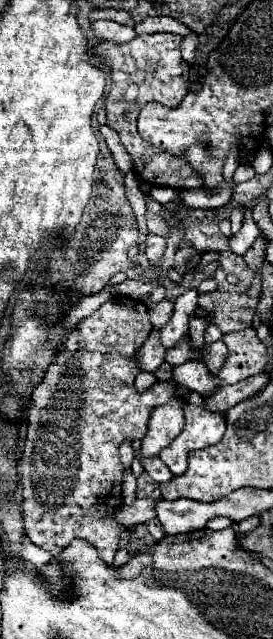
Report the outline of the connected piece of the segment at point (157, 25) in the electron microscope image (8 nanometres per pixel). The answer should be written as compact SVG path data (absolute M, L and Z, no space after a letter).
M148 17L144 23L138 23L134 29L138 35L144 35L144 33L176 33L176 35L186 37L190 33L190 29L184 23L180 23L172 17L152 17L152 19Z

